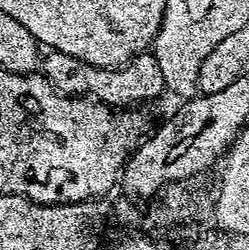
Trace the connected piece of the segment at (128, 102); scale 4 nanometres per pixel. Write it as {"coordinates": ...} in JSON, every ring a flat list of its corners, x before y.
{"coordinates":[[48,50,42,58,42,73,48,83,62,94,91,96,113,108,132,108,144,104,140,102,148,102,166,90,162,68,158,68,158,60,152,52,138,54,124,66,109,68,86,64,86,60,66,56,66,52]]}

